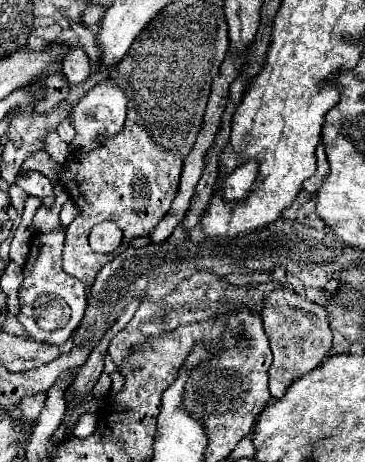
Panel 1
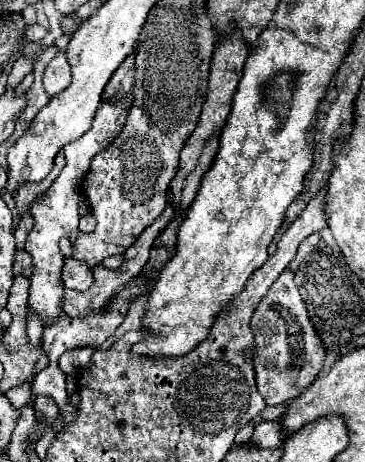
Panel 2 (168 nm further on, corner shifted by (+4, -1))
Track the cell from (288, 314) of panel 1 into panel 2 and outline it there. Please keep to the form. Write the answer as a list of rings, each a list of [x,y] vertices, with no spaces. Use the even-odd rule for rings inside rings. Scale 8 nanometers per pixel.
[[[289,267],[275,279],[269,293],[259,301],[249,327],[255,335],[251,347],[255,381],[265,403],[281,405],[301,395],[321,373],[325,349],[309,321],[305,303],[299,295],[299,287],[293,283],[293,273]]]

